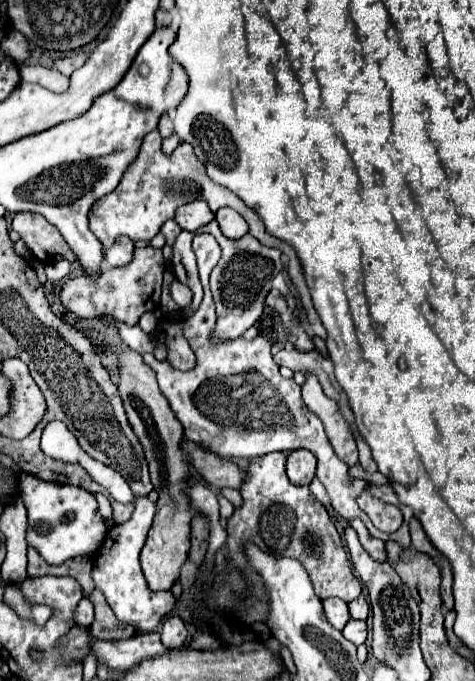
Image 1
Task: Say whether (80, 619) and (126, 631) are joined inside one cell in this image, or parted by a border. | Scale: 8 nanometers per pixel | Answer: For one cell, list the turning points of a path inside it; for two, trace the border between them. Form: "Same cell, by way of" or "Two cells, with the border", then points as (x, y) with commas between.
Two cells, with the border (88, 597), (88, 600), (92, 602), (95, 608), (95, 618), (90, 629)

